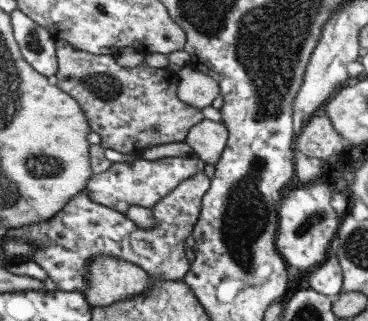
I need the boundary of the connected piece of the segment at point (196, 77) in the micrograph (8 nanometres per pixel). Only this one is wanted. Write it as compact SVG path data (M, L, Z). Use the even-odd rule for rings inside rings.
M188 65L175 70L178 76L177 98L199 110L210 106L212 100L219 94L219 85L216 80Z

